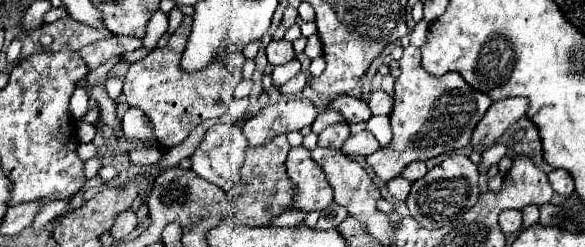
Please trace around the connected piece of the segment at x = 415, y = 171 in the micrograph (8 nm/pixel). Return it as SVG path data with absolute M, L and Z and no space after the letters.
M415 162L415 164L409 164L409 166L401 172L401 176L405 176L409 182L415 182L415 180L419 180L425 172L427 172L425 162Z

